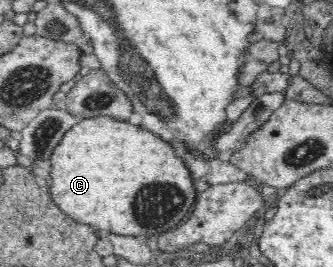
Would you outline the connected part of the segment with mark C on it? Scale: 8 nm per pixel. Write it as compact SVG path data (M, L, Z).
M105 115L80 118L62 133L50 153L48 193L60 211L78 223L105 229L116 235L155 237L172 229L192 211L195 188L190 183L189 171L172 151L168 143L146 128L118 121Z

